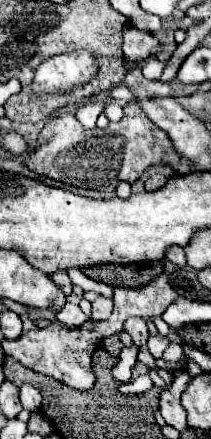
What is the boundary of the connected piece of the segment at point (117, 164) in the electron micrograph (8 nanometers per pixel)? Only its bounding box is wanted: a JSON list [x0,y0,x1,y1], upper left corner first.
[28,101,192,193]

